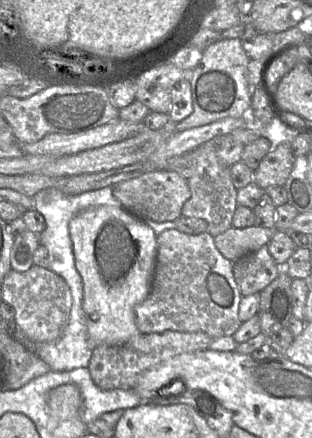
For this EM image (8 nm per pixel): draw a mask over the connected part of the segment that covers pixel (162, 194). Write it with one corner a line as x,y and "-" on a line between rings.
171,170
148,172
139,177
116,183
111,188
122,208
135,218
158,223
176,221
180,218
182,208
191,196
187,179

